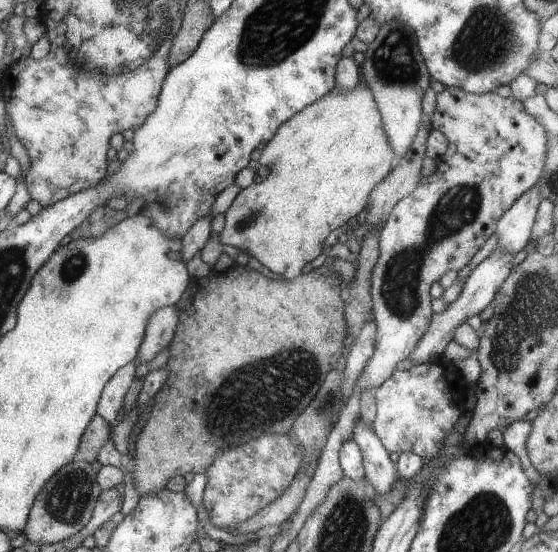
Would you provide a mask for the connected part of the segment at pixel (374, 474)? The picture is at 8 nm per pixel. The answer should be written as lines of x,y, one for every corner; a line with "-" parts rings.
361,418
353,425
353,439
361,451
364,478
377,495
387,495
391,485
395,485
398,471
395,463
389,459
390,451
379,441
372,429

